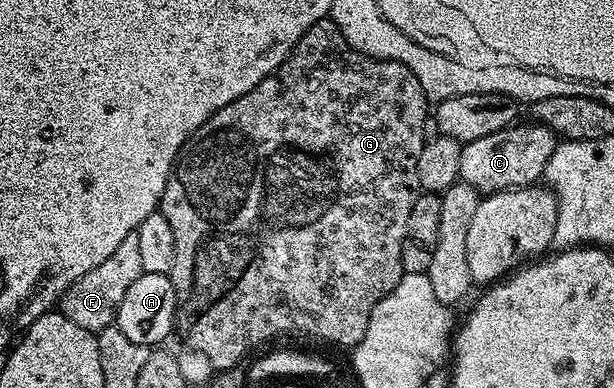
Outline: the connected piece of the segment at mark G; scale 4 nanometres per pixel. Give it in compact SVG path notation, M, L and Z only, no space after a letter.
M331 16L314 23L273 73L266 75L258 87L246 91L246 95L234 99L234 103L226 103L226 107L206 119L198 131L190 134L176 156L158 211L166 215L166 223L170 223L170 231L174 231L174 267L170 276L176 296L174 329L181 341L206 355L216 371L234 370L232 368L255 345L283 333L297 333L328 345L341 345L345 351L358 345L366 333L375 305L385 294L394 291L405 274L402 243L406 239L406 222L414 208L414 199L422 192L418 183L418 155L422 155L427 129L430 129L430 102L422 91L422 83L418 83L418 75L414 75L410 67L397 61L379 61L362 55L362 51L354 51Z

